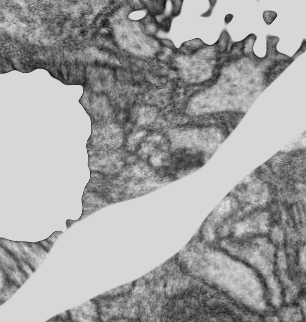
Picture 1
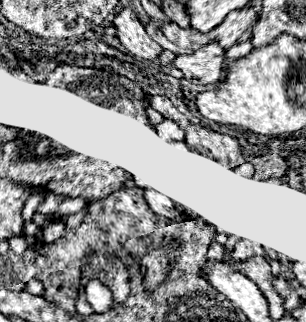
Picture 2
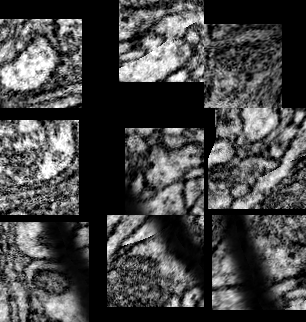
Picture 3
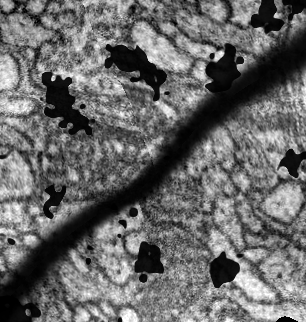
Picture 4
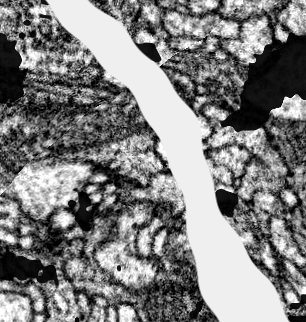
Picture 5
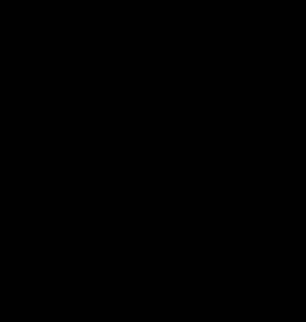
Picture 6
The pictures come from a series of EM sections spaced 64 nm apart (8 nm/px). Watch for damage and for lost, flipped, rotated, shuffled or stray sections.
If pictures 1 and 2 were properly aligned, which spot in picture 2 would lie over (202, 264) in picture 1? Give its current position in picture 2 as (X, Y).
(207, 272)

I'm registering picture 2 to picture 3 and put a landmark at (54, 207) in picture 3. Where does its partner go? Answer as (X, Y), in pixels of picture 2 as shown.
(25, 62)

